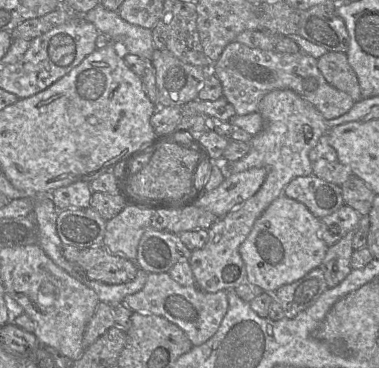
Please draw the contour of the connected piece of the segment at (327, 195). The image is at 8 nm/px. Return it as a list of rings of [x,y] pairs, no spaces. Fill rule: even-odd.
[[[314,174],[294,178],[285,187],[284,194],[303,203],[318,218],[345,205],[341,187]]]

